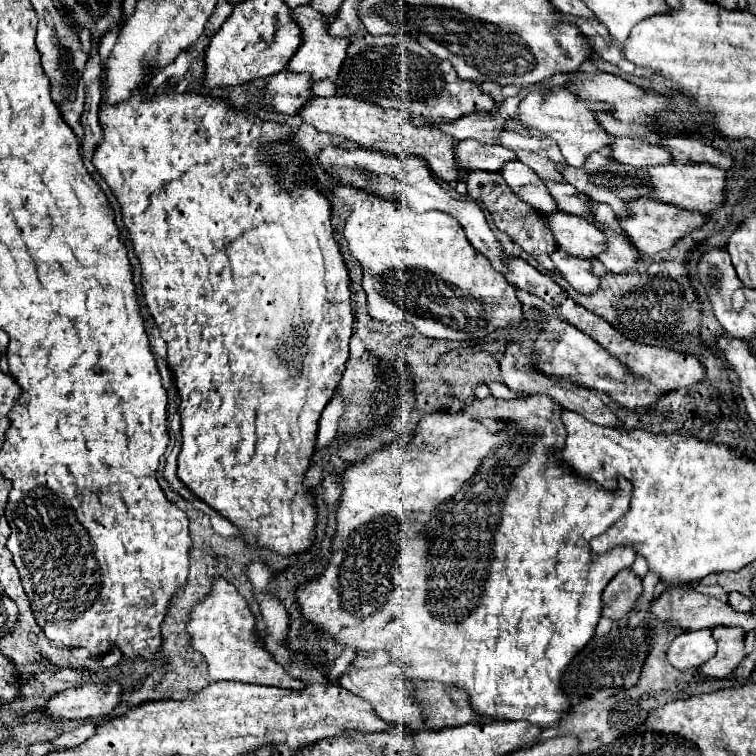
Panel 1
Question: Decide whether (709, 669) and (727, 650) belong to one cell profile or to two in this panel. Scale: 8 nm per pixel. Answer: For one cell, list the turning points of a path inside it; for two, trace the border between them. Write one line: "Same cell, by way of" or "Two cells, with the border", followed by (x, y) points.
Same cell, by way of (728, 662)

